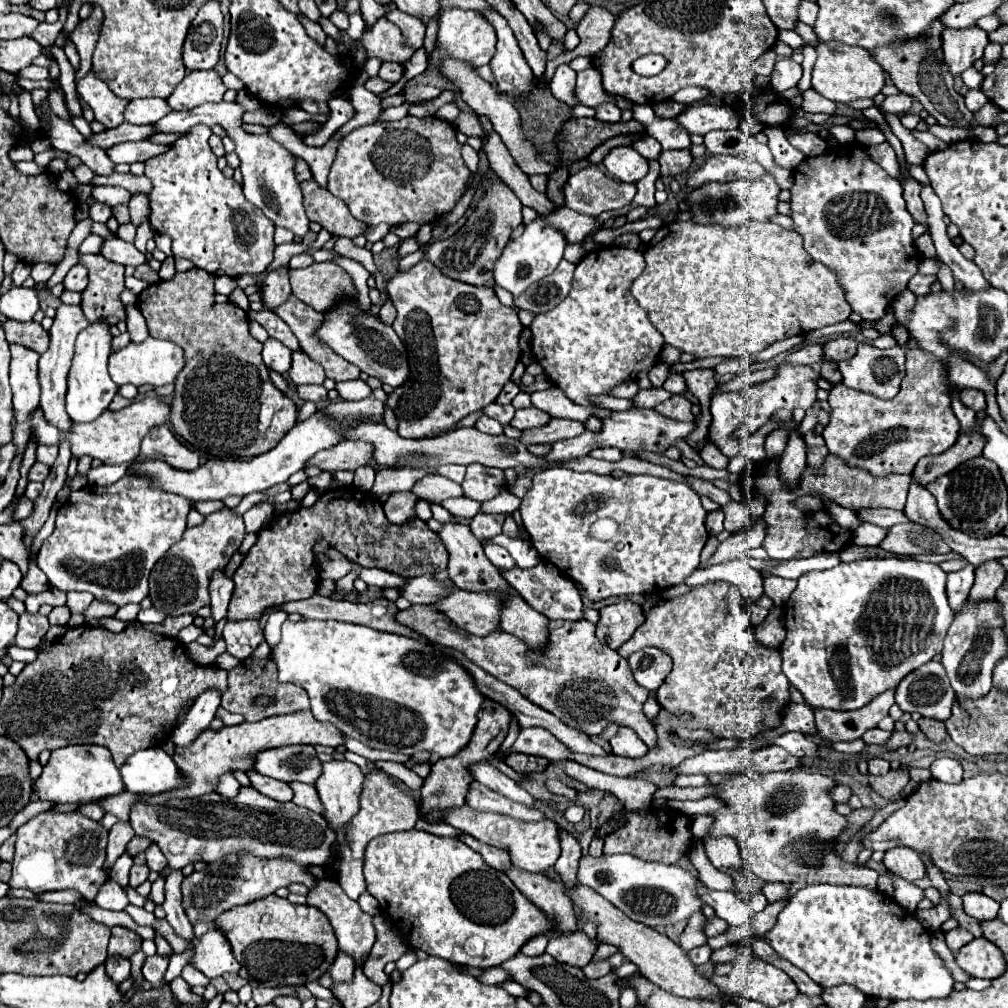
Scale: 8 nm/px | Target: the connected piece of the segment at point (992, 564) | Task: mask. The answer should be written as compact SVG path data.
M996 560L984 562L980 568L976 568L976 582L970 590L968 600L972 604L992 600L996 596L996 590L1002 586L1004 580L1006 580L1006 570Z

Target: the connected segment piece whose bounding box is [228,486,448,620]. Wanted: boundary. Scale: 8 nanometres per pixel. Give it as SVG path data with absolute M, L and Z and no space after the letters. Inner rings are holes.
M334 486L328 488L314 506L300 508L292 514L286 514L286 520L282 516L274 516L266 528L258 532L256 544L250 548L238 570L234 572L234 594L228 606L228 620L250 620L260 618L266 608L292 602L292 600L304 600L316 594L318 588L318 564L314 558L314 546L318 540L326 540L330 548L344 554L348 560L366 566L366 568L380 568L394 572L404 578L424 576L424 574L436 574L444 572L448 566L448 552L440 540L436 540L436 534L428 528L428 524L420 518L408 520L406 524L392 524L382 510L382 504L368 494L368 512L366 512L366 492L356 486Z

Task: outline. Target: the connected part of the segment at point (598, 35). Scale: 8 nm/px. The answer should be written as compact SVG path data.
M598 6L590 8L576 28L580 36L580 44L574 50L561 53L555 59L547 61L545 78L550 81L556 68L561 64L569 64L579 56L592 58L592 54L598 54L600 50L604 50L604 46L610 42L610 32L614 28L614 22L616 18L608 10Z

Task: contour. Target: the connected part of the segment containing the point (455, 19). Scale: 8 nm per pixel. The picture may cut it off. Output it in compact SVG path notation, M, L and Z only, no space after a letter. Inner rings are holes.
M446 8L446 10L442 10L442 16L440 16L438 40L436 40L436 48L432 52L432 66L436 70L440 70L442 62L446 58L456 58L456 60L464 60L472 68L478 68L492 60L494 46L496 46L496 32L488 24L488 20L484 20L478 12Z

